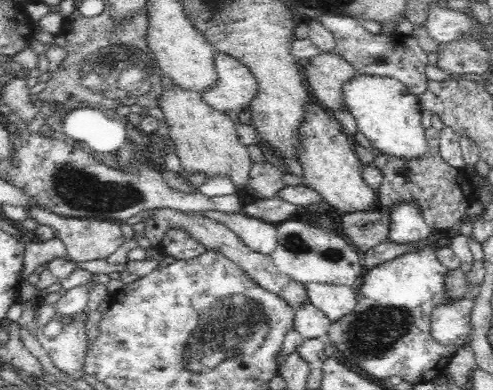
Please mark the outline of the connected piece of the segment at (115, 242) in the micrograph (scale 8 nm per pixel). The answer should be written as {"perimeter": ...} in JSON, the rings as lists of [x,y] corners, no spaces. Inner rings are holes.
{"perimeter":[[[39,204],[35,207],[25,207],[25,209],[28,210],[29,218],[36,219],[41,225],[49,225],[58,232],[62,243],[65,243],[68,255],[77,262],[107,260],[126,241],[121,230],[121,223],[85,218],[64,218],[46,210]]]}

